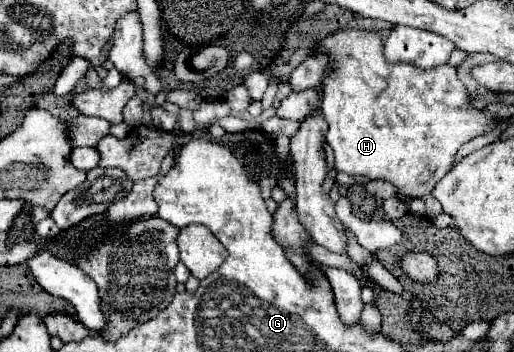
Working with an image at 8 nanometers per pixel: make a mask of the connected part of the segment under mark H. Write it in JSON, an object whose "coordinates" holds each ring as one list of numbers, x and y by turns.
{"coordinates":[[338,30,322,42,320,50,330,54,334,68,332,76,324,80,322,92,322,110,330,124,326,142,334,150,334,168,338,172,352,178,388,180,396,188,396,198,420,198,426,204,428,218,432,218,440,214,440,204,434,202,436,198,432,196,436,182,450,170,460,146,494,130,498,116,472,104,472,96,458,80,454,66,446,64,438,66,438,70,418,70,406,64,390,66,382,58,382,46,380,34,368,30]]}

